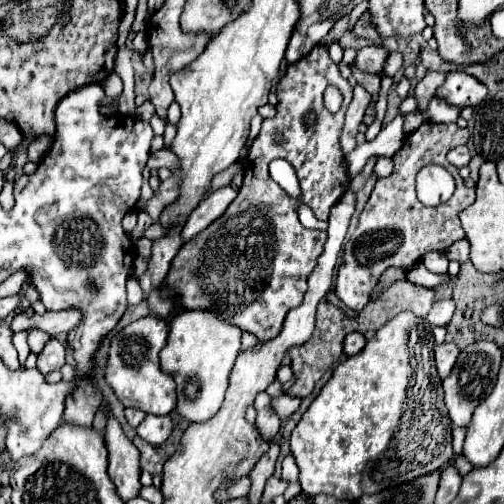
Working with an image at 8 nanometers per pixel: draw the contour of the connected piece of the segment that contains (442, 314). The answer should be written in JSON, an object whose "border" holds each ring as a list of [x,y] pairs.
{"border":[[[437,299],[435,305],[431,307],[429,315],[427,315],[427,321],[433,327],[445,327],[451,321],[453,311],[455,311],[455,301],[453,299]]]}

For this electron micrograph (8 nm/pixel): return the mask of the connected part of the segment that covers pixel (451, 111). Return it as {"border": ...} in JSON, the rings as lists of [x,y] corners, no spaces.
{"border":[[[433,97],[429,103],[429,109],[423,111],[425,121],[433,121],[433,123],[455,123],[459,119],[461,109],[453,107],[449,103],[441,103],[439,97]]]}

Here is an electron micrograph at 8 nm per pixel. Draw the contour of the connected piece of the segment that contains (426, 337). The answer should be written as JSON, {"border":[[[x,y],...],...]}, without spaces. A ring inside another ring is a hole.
{"border":[[[405,311],[385,323],[377,335],[367,341],[361,353],[347,357],[337,365],[331,379],[303,413],[289,439],[291,453],[299,465],[299,483],[303,493],[309,497],[327,493],[337,499],[357,501],[361,495],[385,491],[449,465],[455,457],[451,447],[453,425],[443,403],[433,345],[433,327],[429,327],[425,319],[417,319],[417,315]]]}

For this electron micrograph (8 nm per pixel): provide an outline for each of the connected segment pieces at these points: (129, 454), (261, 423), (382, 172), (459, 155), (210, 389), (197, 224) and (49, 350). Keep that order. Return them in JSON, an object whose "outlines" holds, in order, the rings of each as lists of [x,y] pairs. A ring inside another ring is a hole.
{"outlines":[[[[111,415],[105,427],[105,441],[109,447],[109,477],[115,485],[115,493],[127,503],[127,499],[139,497],[143,487],[139,481],[139,451]]],[[[265,391],[257,393],[255,409],[257,409],[257,423],[255,425],[259,429],[259,435],[261,435],[263,441],[271,443],[279,435],[281,419],[275,415],[275,411],[271,407],[271,397]]],[[[381,157],[375,165],[377,177],[387,177],[393,171],[393,157]]],[[[461,145],[461,147],[451,149],[451,151],[447,153],[447,159],[449,159],[449,161],[455,165],[455,167],[465,167],[465,165],[469,165],[471,155],[469,155],[467,145]]],[[[181,311],[169,321],[169,337],[167,345],[161,349],[161,367],[163,371],[171,373],[177,383],[177,413],[191,423],[203,423],[219,411],[225,391],[229,387],[229,375],[235,363],[235,357],[241,349],[241,329],[225,323],[211,311]]],[[[221,187],[221,189],[215,189],[211,195],[207,195],[201,205],[191,213],[187,225],[183,227],[183,241],[189,241],[193,239],[199,231],[203,231],[209,223],[213,223],[217,217],[221,217],[225,213],[225,209],[229,207],[229,203],[235,199],[237,191],[233,187]]],[[[51,339],[45,349],[39,353],[37,359],[37,369],[45,375],[55,369],[61,369],[65,365],[65,345],[57,339]]]]}

